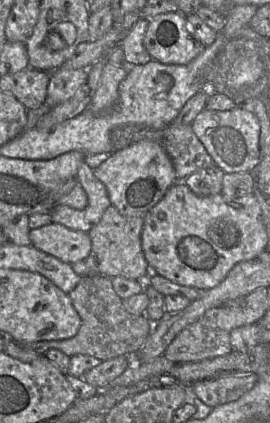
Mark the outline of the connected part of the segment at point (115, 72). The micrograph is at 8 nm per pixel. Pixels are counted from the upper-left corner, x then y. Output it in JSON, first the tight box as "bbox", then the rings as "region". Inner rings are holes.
{"bbox":[88,61,133,113],"region":[[[125,61],[124,68],[122,68],[104,62],[98,87],[88,105],[89,111],[104,113],[115,105],[119,97],[119,85],[133,65]]]}

